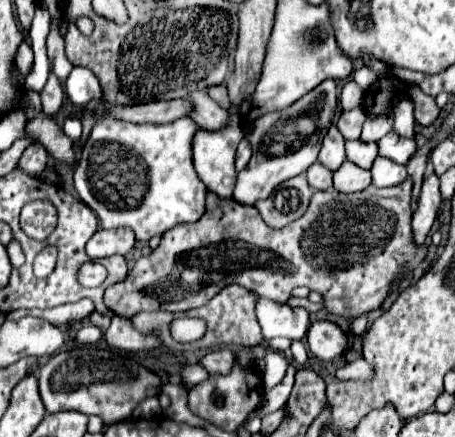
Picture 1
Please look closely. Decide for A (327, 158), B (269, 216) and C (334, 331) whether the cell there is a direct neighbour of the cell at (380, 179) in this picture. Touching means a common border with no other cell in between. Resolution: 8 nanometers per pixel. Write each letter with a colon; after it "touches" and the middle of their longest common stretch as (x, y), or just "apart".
A: apart
B: apart
C: apart

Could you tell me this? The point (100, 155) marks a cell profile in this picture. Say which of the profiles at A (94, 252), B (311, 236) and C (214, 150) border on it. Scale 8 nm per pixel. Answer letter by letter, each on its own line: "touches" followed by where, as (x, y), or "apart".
A: touches (122, 226)
B: touches (192, 221)
C: touches (193, 164)

